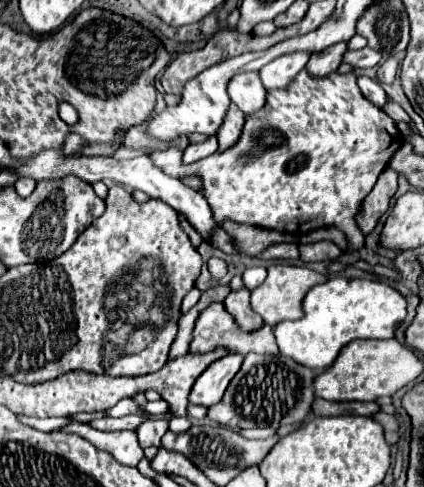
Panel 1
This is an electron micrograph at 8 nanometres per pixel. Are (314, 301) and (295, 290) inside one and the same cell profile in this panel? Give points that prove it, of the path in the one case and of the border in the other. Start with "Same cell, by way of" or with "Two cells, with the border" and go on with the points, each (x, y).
Two cells, with the border (273, 328), (282, 321), (301, 319), (303, 317), (301, 304), (306, 293), (312, 287), (325, 283), (328, 277)

